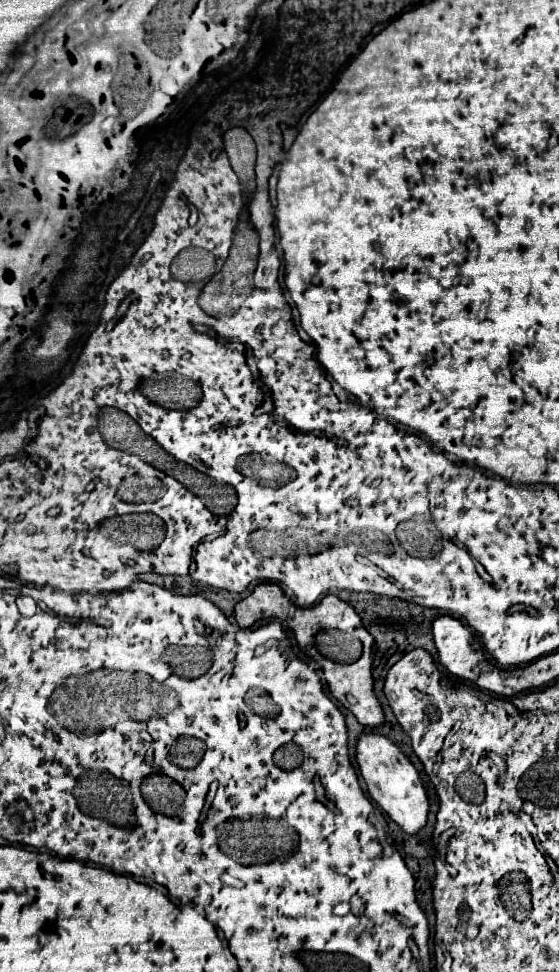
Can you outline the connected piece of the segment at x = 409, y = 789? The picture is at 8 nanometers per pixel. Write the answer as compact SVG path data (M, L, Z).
M361 733L357 741L357 765L373 801L407 833L417 833L427 823L429 801L421 777L401 749L381 733Z

